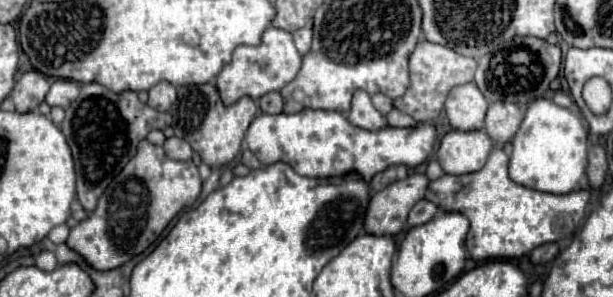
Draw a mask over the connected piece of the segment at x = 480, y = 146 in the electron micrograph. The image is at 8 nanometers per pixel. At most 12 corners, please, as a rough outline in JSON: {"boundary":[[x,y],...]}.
{"boundary":[[450,131],[438,161],[450,175],[484,167],[494,141],[482,131]]}

